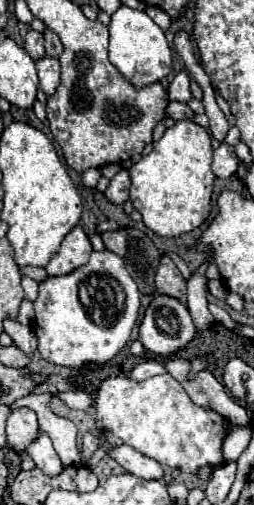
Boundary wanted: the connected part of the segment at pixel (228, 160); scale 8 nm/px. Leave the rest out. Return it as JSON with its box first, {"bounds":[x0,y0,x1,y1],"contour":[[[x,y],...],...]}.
{"bounds":[212,143,238,179],"contour":[[[220,143],[220,147],[214,149],[214,161],[212,161],[214,175],[228,179],[230,175],[236,173],[236,167],[238,167],[238,157],[234,153],[234,147],[228,143]]]}

